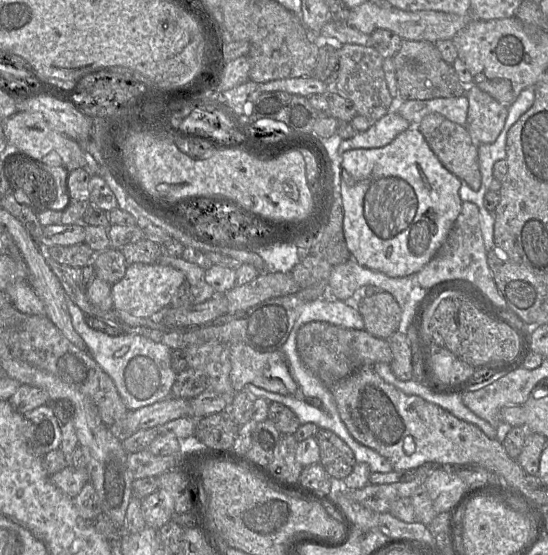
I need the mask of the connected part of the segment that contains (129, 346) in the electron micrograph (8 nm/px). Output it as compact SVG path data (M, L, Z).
M67 297L72 326L86 345L86 351L112 379L128 411L155 404L171 397L176 374L171 367L171 349L137 334L110 336L89 327L86 315Z

